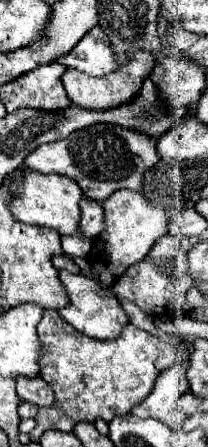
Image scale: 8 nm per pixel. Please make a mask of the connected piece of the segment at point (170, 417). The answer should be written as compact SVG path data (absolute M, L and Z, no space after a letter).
M173 364L165 372L159 374L153 392L137 404L131 414L139 418L157 418L173 430L183 430L185 414L179 408L179 398L189 390L189 380L185 376L187 364Z

